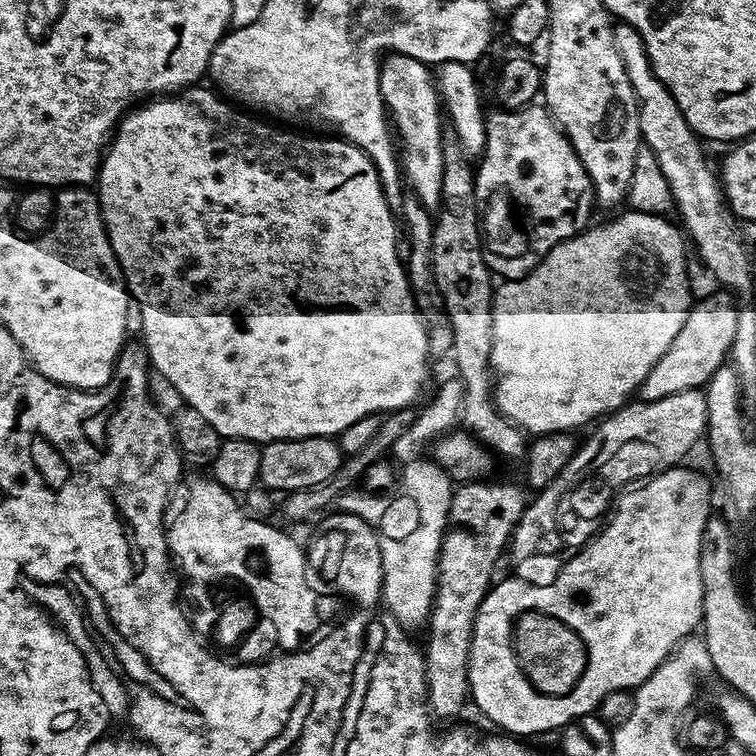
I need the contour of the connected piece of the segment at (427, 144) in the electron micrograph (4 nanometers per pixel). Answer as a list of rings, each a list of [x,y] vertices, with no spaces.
[[[389,55],[380,66],[380,93],[402,145],[402,176],[411,195],[425,208],[439,209],[446,137],[440,133],[442,103],[433,69],[418,58]]]

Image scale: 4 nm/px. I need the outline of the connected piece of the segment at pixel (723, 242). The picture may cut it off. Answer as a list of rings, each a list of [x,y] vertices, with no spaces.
[[[617,23],[614,27],[614,46],[618,46],[618,54],[622,54],[622,66],[626,66],[626,78],[630,78],[630,86],[634,86],[643,147],[654,154],[672,191],[675,209],[678,212],[680,210],[688,226],[686,232],[691,243],[692,240],[696,243],[705,266],[720,283],[717,285],[723,286],[733,294],[750,291],[752,264],[748,261],[744,240],[736,229],[738,220],[728,206],[721,181],[704,157],[705,145],[701,137],[697,136],[686,122],[682,110],[678,110],[674,94],[670,94],[670,90],[658,78],[658,74],[654,74],[652,63],[646,54],[646,46],[634,30],[634,26]]]

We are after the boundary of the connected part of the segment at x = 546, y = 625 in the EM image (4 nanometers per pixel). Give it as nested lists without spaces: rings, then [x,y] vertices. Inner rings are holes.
[[[522,608],[512,616],[508,625],[508,641],[513,660],[530,678],[537,695],[549,699],[564,699],[579,687],[590,663],[589,650],[585,648],[584,636],[579,630],[572,630],[568,621],[556,616],[548,608]]]

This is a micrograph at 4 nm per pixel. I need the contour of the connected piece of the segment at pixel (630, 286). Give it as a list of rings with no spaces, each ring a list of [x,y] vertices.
[[[624,210],[617,220],[612,220],[609,224],[597,223],[589,227],[580,235],[563,240],[554,250],[550,250],[544,255],[529,274],[520,280],[505,279],[499,287],[495,289],[492,298],[492,317],[494,318],[494,342],[492,343],[492,370],[495,376],[494,395],[496,406],[500,413],[507,416],[513,424],[519,424],[528,434],[547,434],[550,432],[567,432],[577,430],[583,424],[591,425],[601,418],[613,413],[617,408],[623,408],[625,404],[633,399],[634,393],[642,386],[646,374],[654,370],[654,362],[666,354],[670,347],[670,342],[678,335],[678,330],[682,330],[682,322],[686,322],[688,309],[694,303],[692,288],[688,285],[688,252],[684,249],[686,236],[674,225],[660,214],[646,214],[645,212],[634,212]]]

